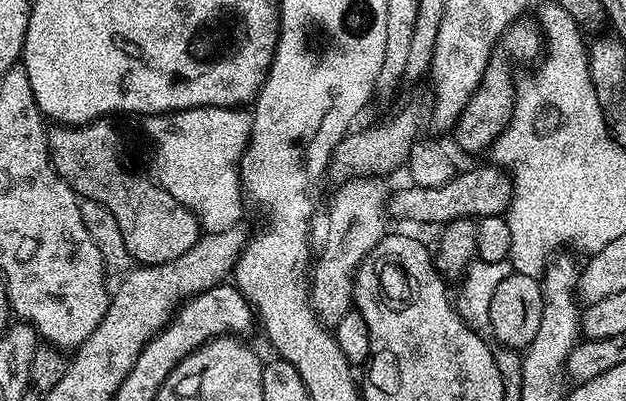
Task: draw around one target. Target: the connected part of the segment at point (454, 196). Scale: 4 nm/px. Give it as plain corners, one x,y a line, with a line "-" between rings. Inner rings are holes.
487,166
488,168
472,168
469,172
461,171
452,177
450,182
434,188
418,188
407,186
391,193
386,208
400,220
409,220
412,224
438,224
445,226
456,219
473,219
482,216
504,216
508,207
512,204
512,178
499,166

